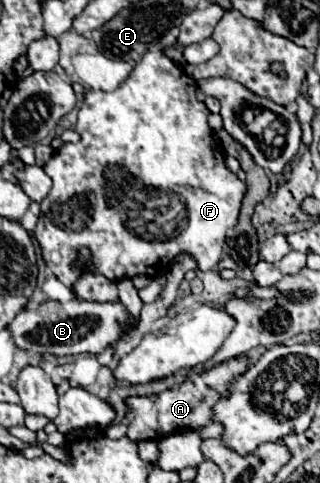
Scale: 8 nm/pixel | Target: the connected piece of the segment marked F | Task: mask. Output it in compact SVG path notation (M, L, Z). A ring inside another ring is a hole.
M149 51L119 89L111 93L89 91L85 95L76 123L76 128L82 129L81 141L63 143L43 167L53 179L53 189L41 203L43 231L37 241L47 267L61 283L73 287L79 279L81 269L75 265L81 247L91 251L91 271L111 281L131 279L135 275L157 277L161 271L167 271L171 261L181 253L189 253L201 271L209 271L219 263L227 227L233 227L239 219L247 183L227 169L215 133L207 123L209 109L195 97L195 91L195 79L161 51ZM109 193L117 193L117 199L111 201ZM177 193L185 201L181 201ZM119 207L125 211L127 219L121 217Z

